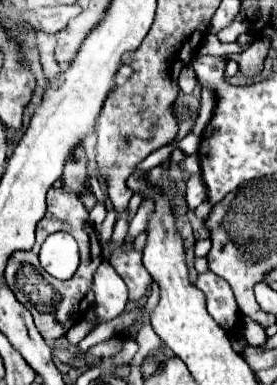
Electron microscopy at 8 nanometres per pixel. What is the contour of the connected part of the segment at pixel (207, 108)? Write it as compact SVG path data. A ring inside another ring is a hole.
M203 87L203 97L201 97L201 107L199 107L199 117L197 117L197 123L195 123L195 127L193 127L193 133L195 133L197 137L203 135L205 127L207 127L211 115L213 115L215 105L217 105L217 103L215 103L215 93L213 93L209 87Z

